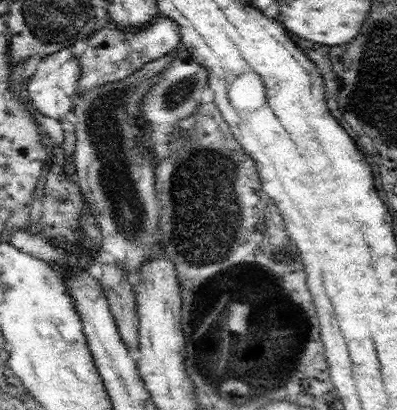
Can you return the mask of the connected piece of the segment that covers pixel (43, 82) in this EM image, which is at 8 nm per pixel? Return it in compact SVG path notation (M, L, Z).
M72 47L41 58L36 74L29 78L26 86L34 109L44 116L61 121L73 109L72 96L77 93L81 74L79 58L72 54Z

